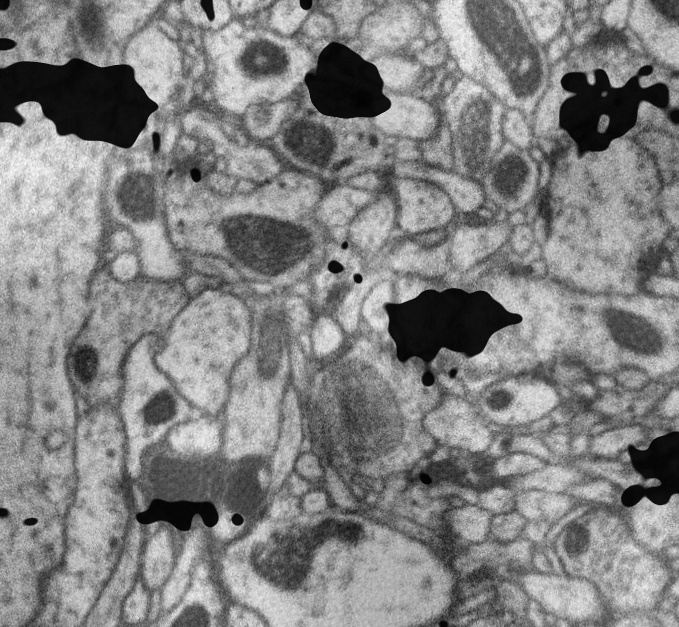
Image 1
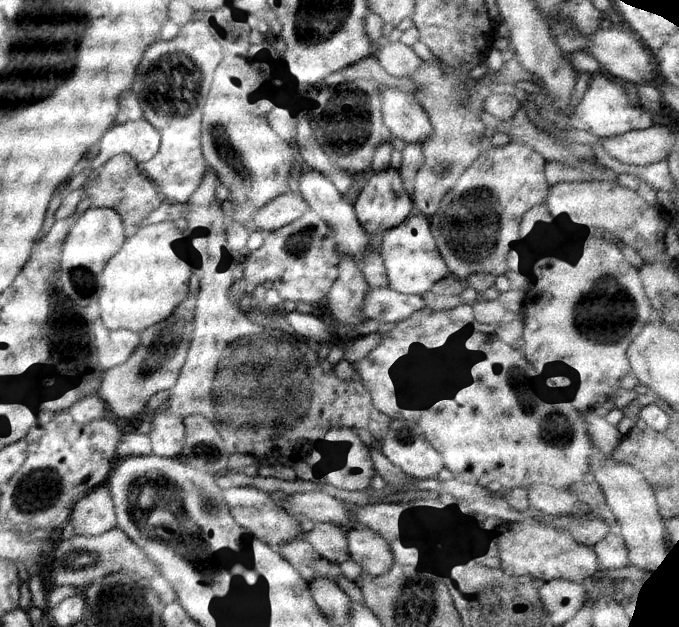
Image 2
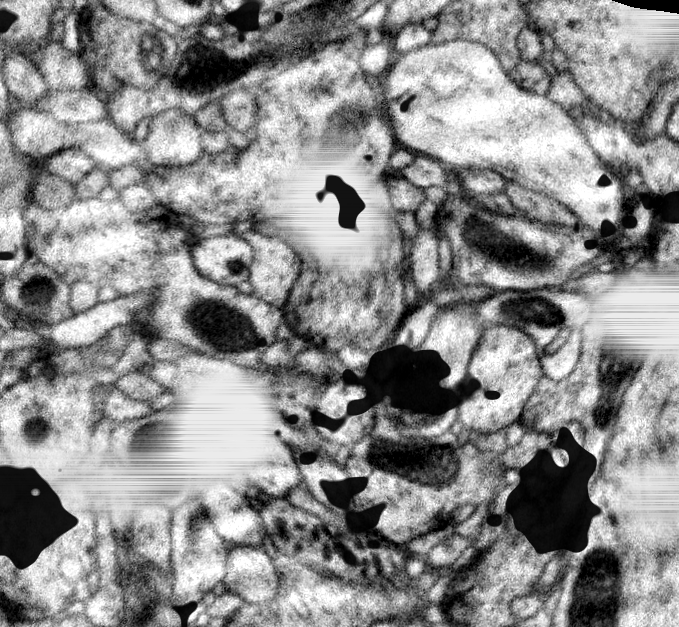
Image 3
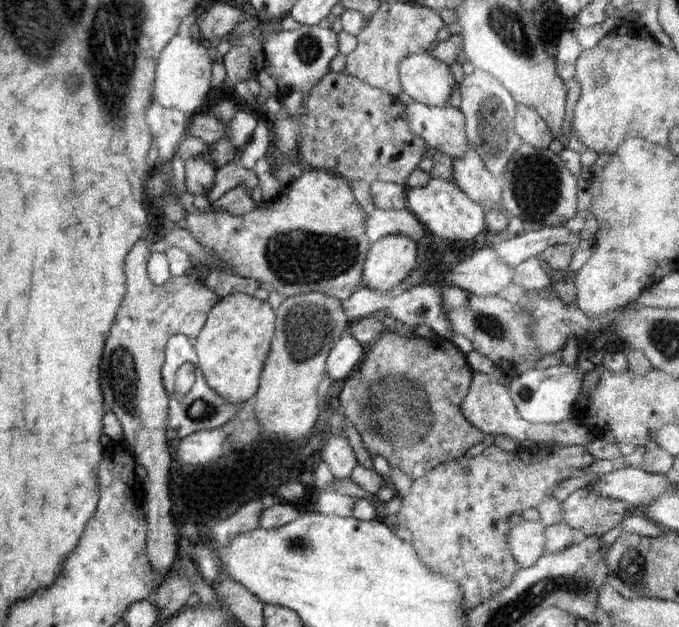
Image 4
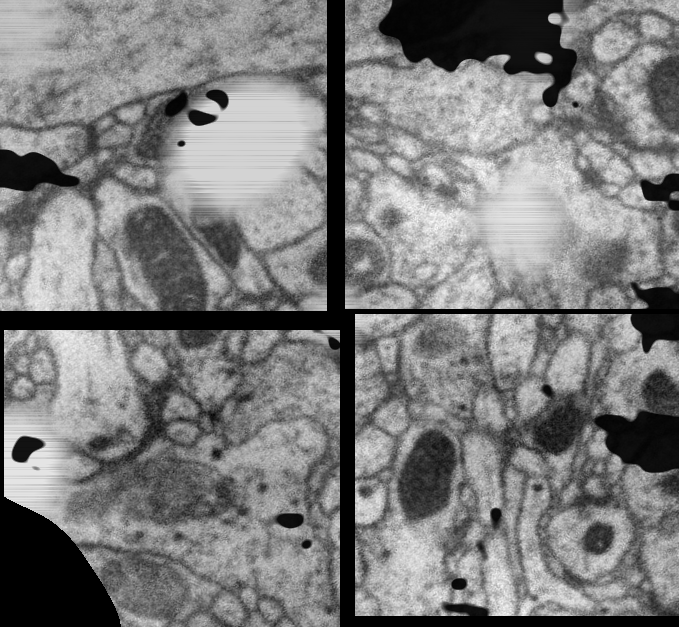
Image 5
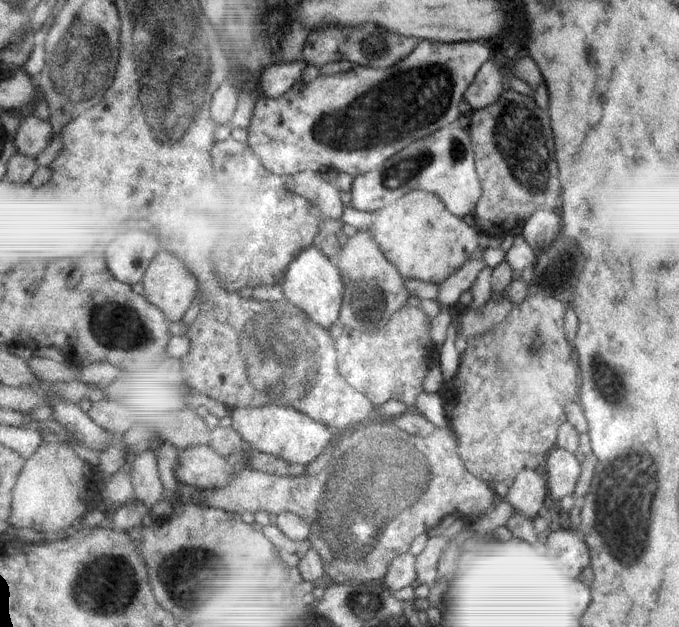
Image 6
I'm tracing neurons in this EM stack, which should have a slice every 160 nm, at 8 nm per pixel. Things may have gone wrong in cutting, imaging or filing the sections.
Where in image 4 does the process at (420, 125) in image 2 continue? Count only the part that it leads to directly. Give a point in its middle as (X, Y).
(442, 129)

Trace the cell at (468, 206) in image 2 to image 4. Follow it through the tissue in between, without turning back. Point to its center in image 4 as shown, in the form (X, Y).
(490, 112)

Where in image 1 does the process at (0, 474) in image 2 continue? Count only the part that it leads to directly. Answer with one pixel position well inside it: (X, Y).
(135, 609)

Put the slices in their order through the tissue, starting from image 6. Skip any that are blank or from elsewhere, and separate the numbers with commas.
6, 5, 3, 4, 1, 2

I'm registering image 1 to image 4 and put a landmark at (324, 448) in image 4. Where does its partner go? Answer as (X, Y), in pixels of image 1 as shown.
(299, 445)

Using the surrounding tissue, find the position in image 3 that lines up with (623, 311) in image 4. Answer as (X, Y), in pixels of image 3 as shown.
(98, 332)

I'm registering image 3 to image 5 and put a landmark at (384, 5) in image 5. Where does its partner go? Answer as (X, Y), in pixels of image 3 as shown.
(622, 570)

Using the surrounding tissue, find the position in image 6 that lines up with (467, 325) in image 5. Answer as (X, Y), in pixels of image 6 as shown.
(291, 379)

